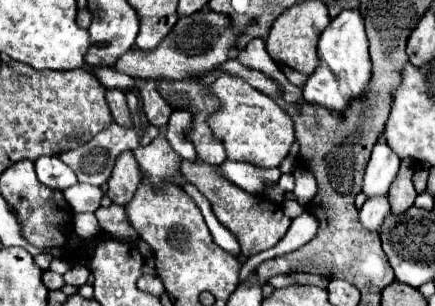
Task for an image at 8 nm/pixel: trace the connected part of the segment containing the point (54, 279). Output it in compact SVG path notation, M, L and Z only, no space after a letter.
M46 270L44 272L44 284L46 284L48 290L60 290L64 286L64 278L60 274L56 274L56 272Z

